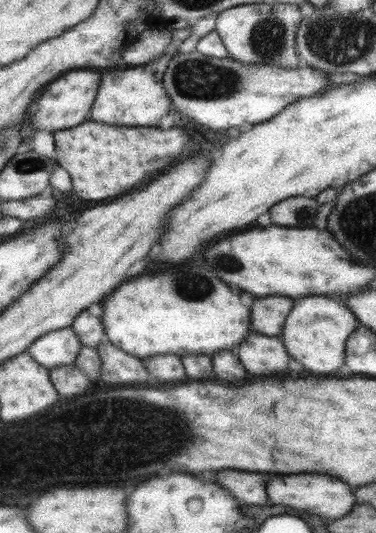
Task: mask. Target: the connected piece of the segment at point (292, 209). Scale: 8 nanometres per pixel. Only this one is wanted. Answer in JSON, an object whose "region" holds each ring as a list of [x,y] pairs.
{"region":[[[294,196],[280,200],[268,209],[272,225],[294,228],[312,227],[316,208],[320,206],[315,197]]]}

